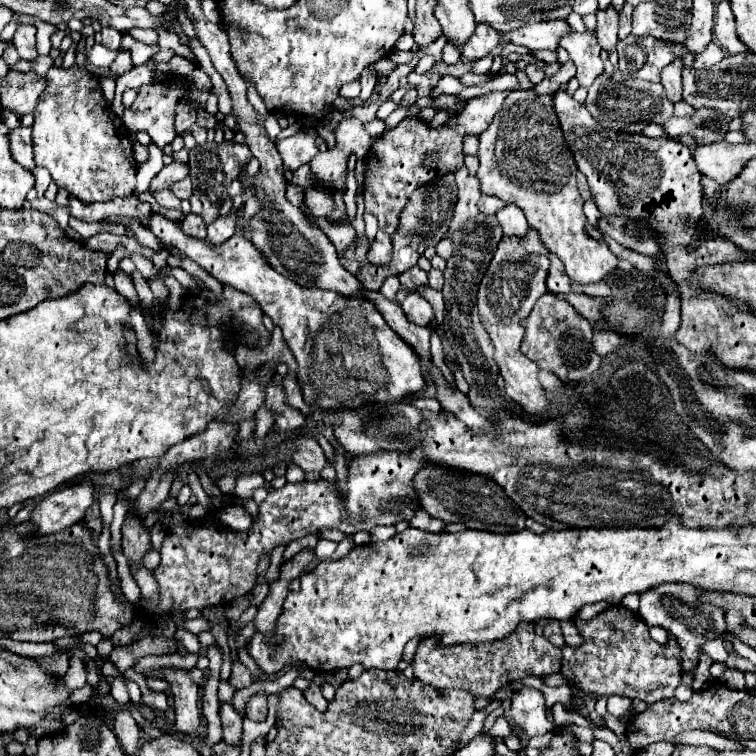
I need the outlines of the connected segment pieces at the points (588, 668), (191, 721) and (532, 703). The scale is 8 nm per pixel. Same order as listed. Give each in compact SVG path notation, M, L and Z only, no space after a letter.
M618 604L606 608L604 612L596 614L592 620L586 622L574 616L574 624L576 628L580 628L582 646L562 648L560 670L566 678L574 680L572 710L582 704L576 698L578 690L594 696L620 694L626 698L640 698L646 704L654 704L658 700L670 698L674 690L682 684L682 648L678 646L678 640L670 634L666 644L654 642L648 634L648 626L636 612Z
M166 670L162 674L170 682L172 694L176 698L176 730L192 736L200 728L198 710L198 684L190 680L188 670Z
M524 686L518 694L512 696L512 708L506 710L504 716L508 724L520 726L520 732L528 738L552 730L552 722L546 720L544 694L530 686Z

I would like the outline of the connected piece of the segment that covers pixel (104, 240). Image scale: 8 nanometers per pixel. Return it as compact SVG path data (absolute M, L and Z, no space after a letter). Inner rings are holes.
M100 232L92 238L88 238L84 244L86 248L90 250L102 250L102 252L114 252L116 250L116 244L118 244L120 238L116 238L114 234L108 234L108 232Z

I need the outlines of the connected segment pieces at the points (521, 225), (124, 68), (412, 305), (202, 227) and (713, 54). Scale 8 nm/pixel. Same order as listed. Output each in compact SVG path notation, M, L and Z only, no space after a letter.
M506 204L502 210L496 212L496 218L506 236L524 236L528 232L528 222L524 212L516 208L516 204Z
M118 54L118 58L114 60L114 64L112 64L112 70L116 72L116 74L124 74L124 72L128 72L132 68L132 58L130 58L130 54Z
M410 294L400 306L402 306L408 322L412 322L416 326L430 326L434 308L426 298L422 298L420 294Z
M188 214L182 222L182 228L188 236L194 236L194 238L206 238L206 224L202 220L202 216L198 214Z
M710 44L702 54L696 56L694 68L708 68L712 64L718 64L722 58L724 58L724 50L720 46L716 46L716 44Z

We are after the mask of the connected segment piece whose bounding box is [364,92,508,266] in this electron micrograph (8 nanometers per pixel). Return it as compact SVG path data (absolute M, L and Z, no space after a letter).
M490 92L480 98L468 100L466 108L456 114L458 124L430 128L428 122L420 118L404 118L396 128L386 130L376 138L368 156L366 156L366 182L364 182L364 202L366 212L378 218L378 234L368 250L368 262L374 266L384 266L392 256L392 236L400 224L400 212L408 204L408 196L420 188L420 184L428 184L440 176L456 172L456 168L464 166L464 136L474 134L480 136L492 122L494 114L502 106L508 92Z

